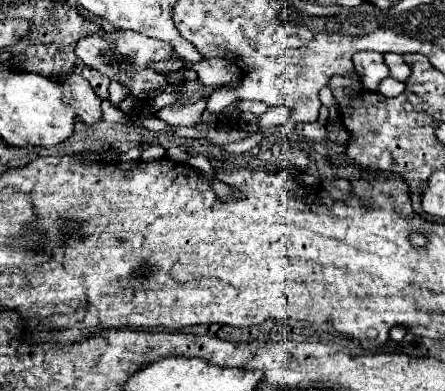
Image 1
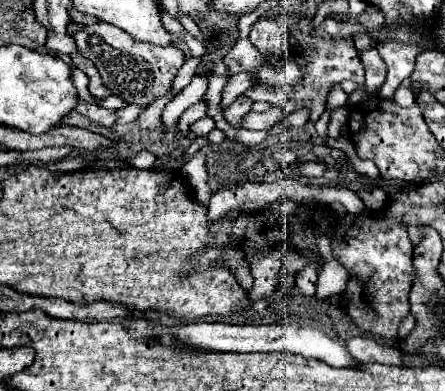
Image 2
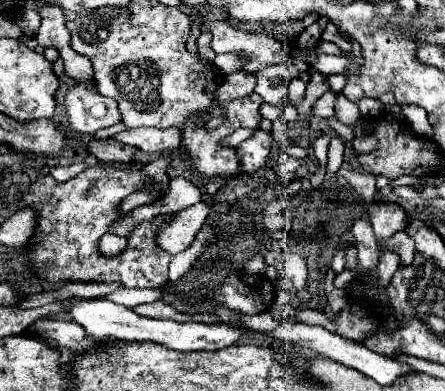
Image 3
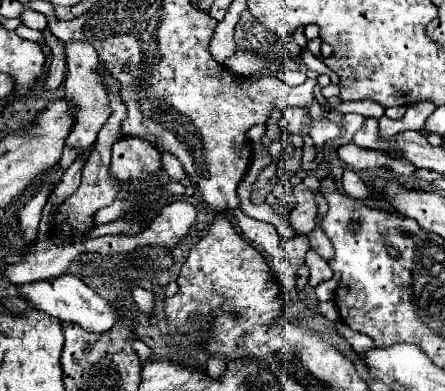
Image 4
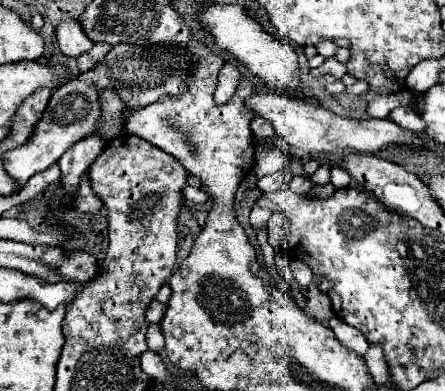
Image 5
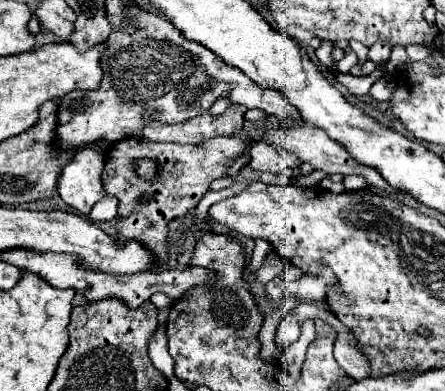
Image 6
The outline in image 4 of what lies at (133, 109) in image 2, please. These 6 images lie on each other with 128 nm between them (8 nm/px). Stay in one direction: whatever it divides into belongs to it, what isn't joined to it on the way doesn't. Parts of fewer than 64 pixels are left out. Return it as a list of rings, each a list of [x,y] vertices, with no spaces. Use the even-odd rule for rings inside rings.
[[[72,42],[72,44],[66,44],[66,54],[68,54],[68,68],[66,68],[64,98],[68,98],[70,104],[74,106],[74,112],[72,112],[74,114],[74,124],[72,124],[72,130],[66,138],[66,146],[74,146],[80,152],[84,152],[90,144],[96,142],[96,136],[98,136],[100,128],[112,116],[112,108],[110,108],[108,92],[106,92],[104,84],[100,82],[100,74],[98,74],[100,60],[96,56],[96,50],[90,44]]]

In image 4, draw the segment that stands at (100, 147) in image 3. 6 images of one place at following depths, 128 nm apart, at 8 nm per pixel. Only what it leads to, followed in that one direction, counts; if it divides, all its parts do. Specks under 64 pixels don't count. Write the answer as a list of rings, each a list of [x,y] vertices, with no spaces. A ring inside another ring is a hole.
[[[120,138],[112,146],[112,176],[122,184],[150,178],[160,168],[158,150],[140,138]]]

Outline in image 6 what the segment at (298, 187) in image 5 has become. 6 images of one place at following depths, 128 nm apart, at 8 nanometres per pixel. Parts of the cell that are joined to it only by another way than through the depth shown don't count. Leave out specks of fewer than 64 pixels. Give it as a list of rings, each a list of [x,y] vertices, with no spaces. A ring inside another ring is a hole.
[[[314,170],[314,172],[306,174],[306,176],[300,176],[300,178],[298,178],[298,180],[294,180],[292,184],[294,184],[294,186],[308,186],[308,188],[312,188],[312,186],[316,186],[322,178],[324,178],[324,172]]]

